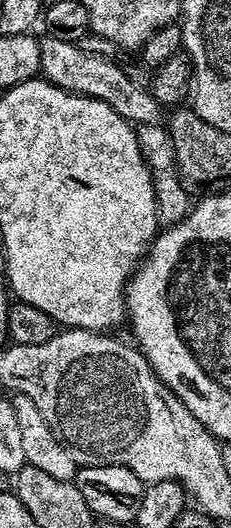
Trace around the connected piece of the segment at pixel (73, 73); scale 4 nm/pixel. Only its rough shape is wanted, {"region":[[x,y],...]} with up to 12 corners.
{"region":[[40,37],[40,75],[102,100],[134,125],[163,105],[120,63],[80,43]]}

